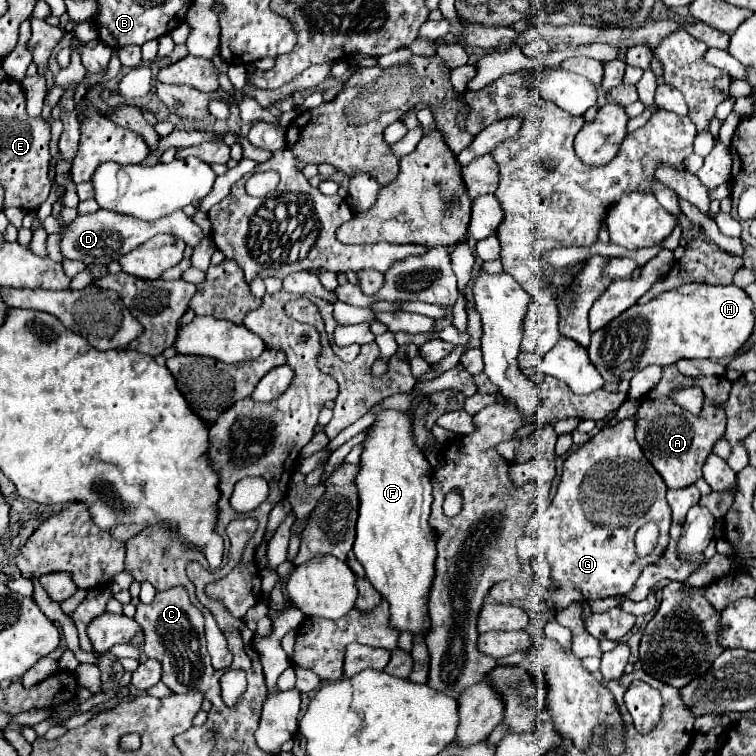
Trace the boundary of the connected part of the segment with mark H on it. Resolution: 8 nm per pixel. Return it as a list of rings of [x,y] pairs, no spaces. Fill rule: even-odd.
[[[684,284],[676,290],[662,292],[644,306],[636,304],[628,308],[608,322],[608,326],[592,332],[588,356],[606,382],[620,382],[630,380],[650,364],[670,366],[680,358],[730,358],[748,340],[752,328],[752,300],[742,288],[734,284]],[[618,356],[624,356],[624,368],[618,364]]]

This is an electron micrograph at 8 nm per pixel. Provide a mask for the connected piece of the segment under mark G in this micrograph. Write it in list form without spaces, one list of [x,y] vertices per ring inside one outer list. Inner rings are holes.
[[[636,416],[606,426],[564,462],[558,492],[546,510],[542,526],[546,560],[558,584],[550,596],[558,610],[574,602],[592,602],[630,592],[640,572],[656,562],[668,544],[672,522],[672,510],[666,502],[668,488],[638,446],[634,428]],[[646,520],[658,526],[660,536],[656,550],[640,558],[634,552],[634,536]]]

